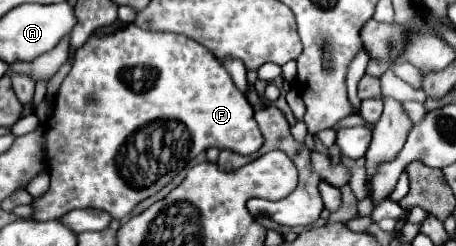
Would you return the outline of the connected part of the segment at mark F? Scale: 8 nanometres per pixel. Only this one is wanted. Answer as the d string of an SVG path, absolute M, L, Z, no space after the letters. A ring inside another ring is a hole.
M134 23L120 27L114 33L92 33L76 51L74 65L56 95L54 115L46 125L50 189L32 201L32 217L36 221L50 221L72 209L92 207L122 219L142 199L154 195L166 183L170 183L174 175L184 169L186 161L194 159L208 147L232 149L240 155L256 153L262 147L262 133L252 115L254 109L246 101L244 93L232 83L228 71L220 61L216 61L216 57L212 57L212 53L208 53L208 49L204 49L204 45L176 33L144 31ZM144 79L156 79L148 91L144 91ZM156 119L178 123L170 145L172 151L170 155L162 157L162 163L148 155L144 157L144 153L138 153L134 143L130 143L140 127Z

